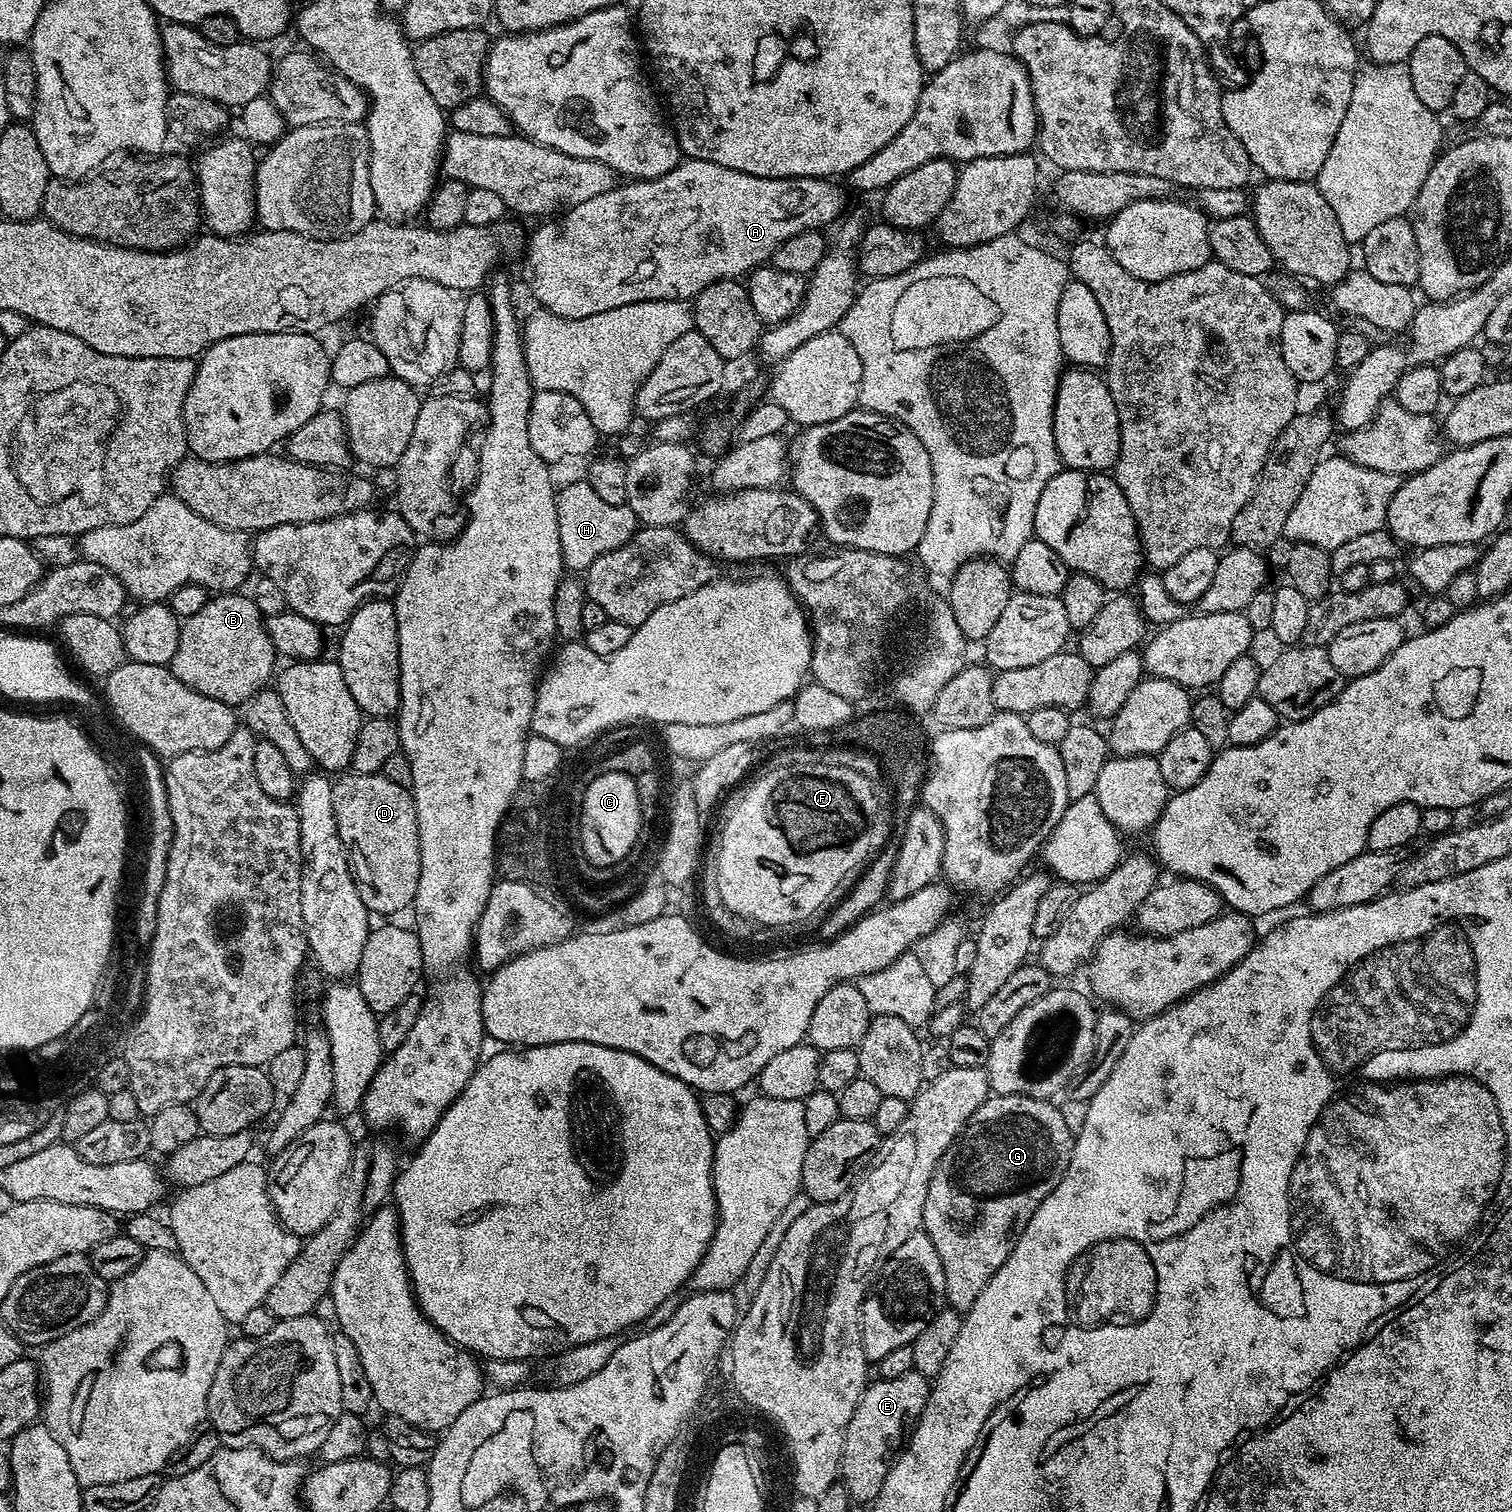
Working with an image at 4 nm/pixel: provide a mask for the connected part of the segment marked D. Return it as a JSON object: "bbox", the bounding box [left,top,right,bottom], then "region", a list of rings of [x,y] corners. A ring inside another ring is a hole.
{"bbox":[332,774,420,918],"region":[[[344,774],[333,783],[332,797],[338,834],[348,851],[358,894],[369,913],[388,918],[391,912],[405,911],[418,890],[420,873],[418,814],[411,791],[383,774]]]}

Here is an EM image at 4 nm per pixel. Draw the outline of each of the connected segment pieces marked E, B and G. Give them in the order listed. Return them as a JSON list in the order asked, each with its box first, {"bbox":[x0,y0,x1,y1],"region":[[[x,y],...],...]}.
[{"bbox":[838,1370,929,1505],"region":[[[915,1370],[865,1387],[844,1431],[838,1473],[845,1492],[855,1503],[857,1500],[858,1503],[867,1505],[882,1490],[882,1482],[886,1482],[886,1474],[892,1469],[893,1460],[906,1443],[906,1429],[919,1420],[928,1401],[929,1391],[929,1377]]]},{"bbox":[170,591,278,706],"region":[[[239,591],[208,599],[212,600],[181,623],[178,650],[174,650],[170,665],[172,673],[178,682],[198,690],[198,694],[206,694],[206,698],[233,706],[247,705],[254,694],[269,687],[277,671],[278,653],[270,642],[265,617],[260,615],[251,595]]]},{"bbox":[922,1094,1074,1314],"region":[[[992,1094],[982,1106],[978,1106],[978,1110],[974,1110],[974,1114],[968,1119],[968,1125],[964,1127],[960,1135],[956,1137],[955,1142],[946,1150],[946,1154],[942,1154],[926,1190],[922,1231],[930,1238],[930,1242],[934,1242],[934,1250],[938,1250],[938,1258],[942,1258],[942,1274],[946,1274],[944,1298],[951,1311],[961,1314],[968,1312],[970,1306],[974,1306],[978,1294],[982,1294],[986,1282],[990,1282],[990,1278],[994,1278],[994,1274],[998,1274],[998,1266],[1002,1266],[1002,1262],[1006,1262],[1006,1258],[1010,1258],[1010,1254],[1014,1250],[1022,1230],[1026,1230],[1026,1222],[1030,1222],[1034,1210],[1038,1210],[1038,1206],[1051,1194],[1054,1186],[1058,1186],[1058,1182],[1066,1174],[1068,1163],[1072,1157],[1073,1139],[1074,1133],[1070,1130],[1070,1126],[1066,1126],[1059,1107],[1051,1099],[1039,1100],[1029,1096],[998,1096]]]}]

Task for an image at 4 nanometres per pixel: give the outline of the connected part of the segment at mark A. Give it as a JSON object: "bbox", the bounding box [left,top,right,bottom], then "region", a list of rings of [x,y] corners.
{"bbox":[522,159,845,320],"region":[[[681,159],[679,166],[653,180],[634,180],[621,183],[615,188],[606,190],[606,194],[597,194],[594,198],[568,209],[567,212],[548,218],[536,233],[529,235],[522,253],[524,260],[524,280],[537,300],[539,307],[545,312],[552,312],[564,320],[590,318],[590,314],[602,314],[602,310],[614,310],[618,306],[626,306],[643,300],[687,300],[691,301],[706,286],[719,280],[735,280],[747,277],[754,268],[771,261],[774,250],[782,246],[790,238],[803,232],[814,232],[827,229],[827,224],[835,225],[845,215],[844,192],[839,183],[828,178],[758,178],[750,174],[742,174],[738,170],[730,170],[726,166],[718,166],[714,162]]]}

